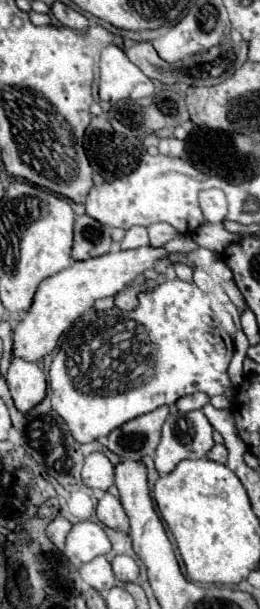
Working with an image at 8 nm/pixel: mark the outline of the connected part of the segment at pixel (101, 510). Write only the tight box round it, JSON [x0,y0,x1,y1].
[98,492,128,532]

